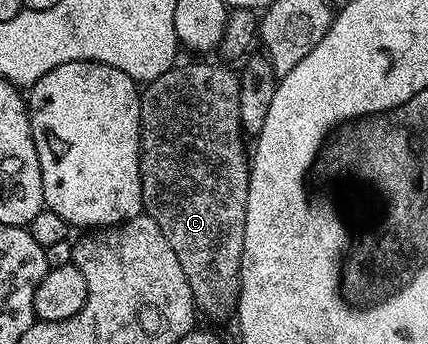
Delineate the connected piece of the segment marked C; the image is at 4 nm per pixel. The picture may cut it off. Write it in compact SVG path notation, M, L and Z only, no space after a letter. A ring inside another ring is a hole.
M177 63L166 74L147 81L140 94L140 185L142 186L142 202L144 212L154 222L158 222L158 230L170 242L170 250L178 254L178 263L182 265L182 274L186 274L186 282L190 282L192 297L196 299L196 307L212 320L232 320L236 314L236 304L240 300L240 267L244 257L244 235L246 234L246 202L248 201L248 173L250 171L250 152L244 149L246 137L242 118L238 114L238 94L240 78L234 71L223 68L220 64L183 64Z

